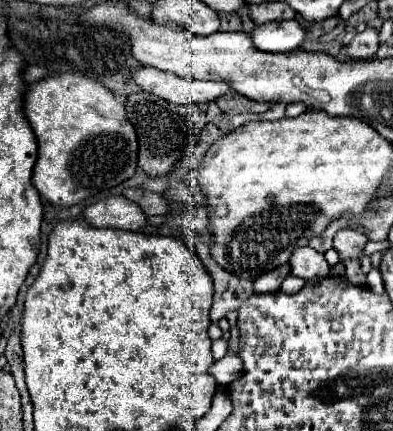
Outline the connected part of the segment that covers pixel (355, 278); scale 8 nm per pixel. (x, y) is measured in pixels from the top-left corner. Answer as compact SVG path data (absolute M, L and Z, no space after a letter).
M358 260L346 264L346 278L348 278L348 282L354 284L354 286L366 286L366 274L360 270Z

